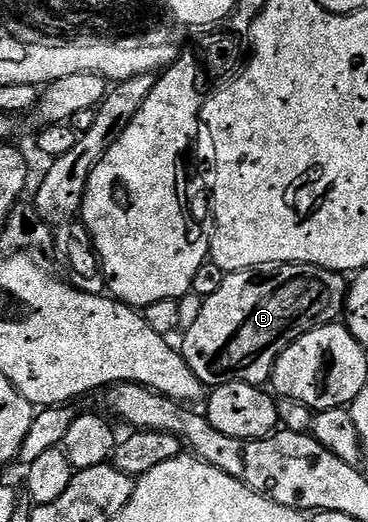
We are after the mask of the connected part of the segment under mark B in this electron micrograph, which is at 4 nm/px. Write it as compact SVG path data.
M276 264L230 271L221 288L203 299L200 316L182 335L182 356L204 387L230 382L266 387L276 360L289 344L344 313L348 289L342 273L320 266Z

